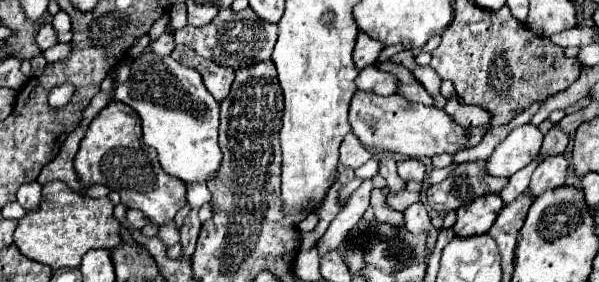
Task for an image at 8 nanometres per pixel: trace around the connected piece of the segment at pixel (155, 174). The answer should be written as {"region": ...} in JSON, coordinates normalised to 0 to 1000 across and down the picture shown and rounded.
{"region":[[[200,358],[180,365],[150,436],[134,535],[124,557],[124,599],[140,656],[170,649],[204,691],[204,727],[234,741],[254,791],[277,798],[290,777],[297,741],[311,727],[311,656],[274,613],[260,543],[237,514],[237,443],[227,394]]]}

